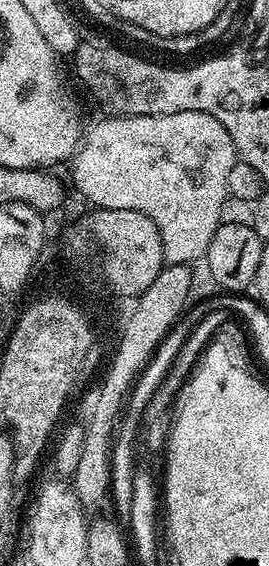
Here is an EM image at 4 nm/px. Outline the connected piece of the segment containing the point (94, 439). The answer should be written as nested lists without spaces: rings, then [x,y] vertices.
[[[166,265],[159,272],[159,276],[155,276],[155,280],[151,283],[151,288],[147,288],[147,292],[143,292],[132,303],[133,311],[128,311],[129,325],[128,333],[118,338],[116,346],[117,350],[104,374],[95,384],[90,383],[83,391],[81,398],[81,406],[85,413],[89,414],[87,424],[83,427],[82,434],[84,441],[79,447],[79,461],[75,472],[71,477],[71,487],[77,496],[77,499],[84,511],[97,509],[104,501],[109,498],[110,486],[110,464],[112,462],[112,443],[113,437],[122,413],[126,400],[132,391],[133,383],[136,382],[138,375],[144,370],[146,364],[150,361],[153,353],[156,352],[158,344],[165,339],[167,332],[172,329],[185,313],[190,305],[189,293],[193,290],[193,274],[188,265],[175,266]]]

